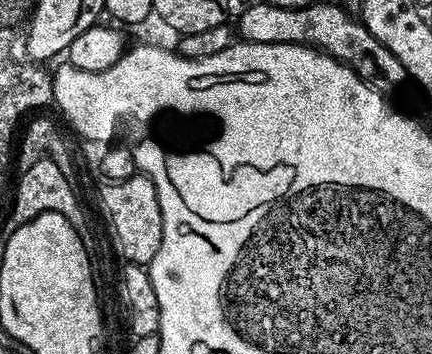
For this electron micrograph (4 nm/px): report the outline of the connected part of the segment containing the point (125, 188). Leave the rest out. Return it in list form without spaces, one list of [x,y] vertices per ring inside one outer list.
[[[136,174],[118,183],[109,181],[101,191],[101,203],[113,230],[113,243],[125,263],[148,265],[157,258],[163,241],[163,213],[159,209],[159,193],[148,175]]]

